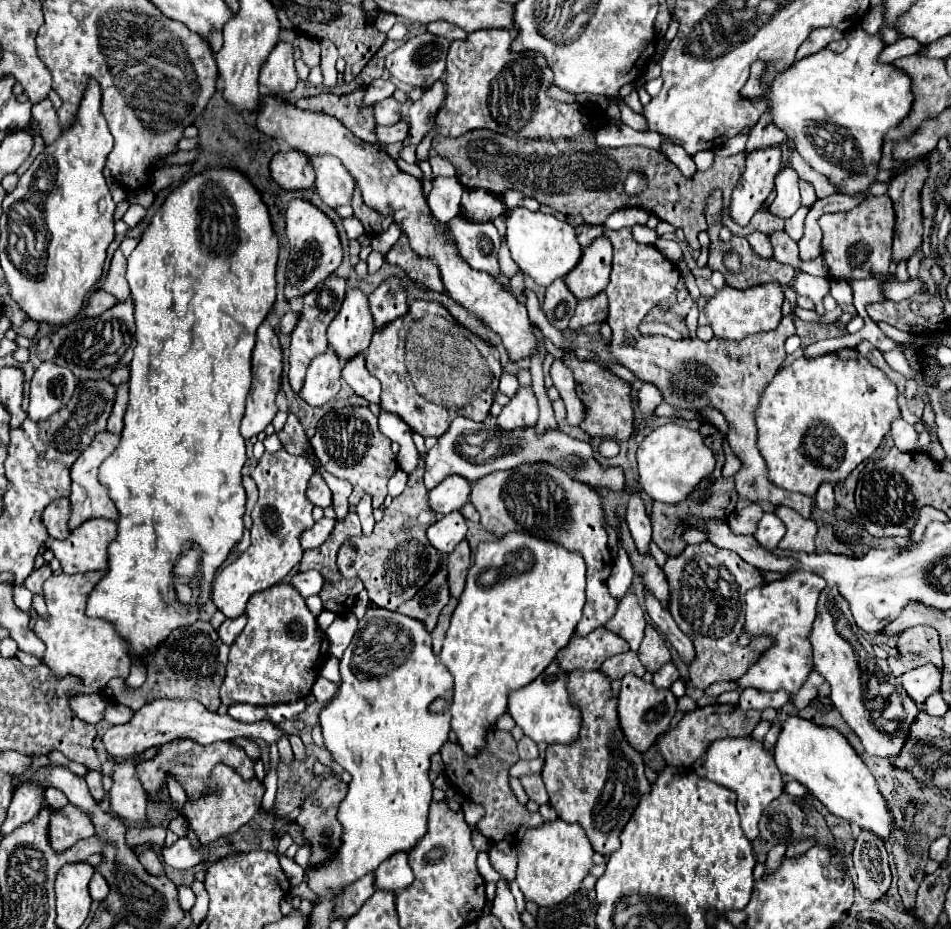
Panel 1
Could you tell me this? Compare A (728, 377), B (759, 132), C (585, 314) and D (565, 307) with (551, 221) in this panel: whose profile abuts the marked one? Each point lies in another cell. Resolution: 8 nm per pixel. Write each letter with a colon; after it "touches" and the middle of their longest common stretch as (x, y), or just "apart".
A: touches (578, 242)
B: apart
C: apart
D: touches (554, 280)

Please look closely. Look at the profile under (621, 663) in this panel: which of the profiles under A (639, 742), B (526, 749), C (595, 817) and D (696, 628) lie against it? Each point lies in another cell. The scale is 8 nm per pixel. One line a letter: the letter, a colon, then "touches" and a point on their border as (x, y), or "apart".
A: touches (631, 673)
B: apart
C: touches (606, 674)
D: apart

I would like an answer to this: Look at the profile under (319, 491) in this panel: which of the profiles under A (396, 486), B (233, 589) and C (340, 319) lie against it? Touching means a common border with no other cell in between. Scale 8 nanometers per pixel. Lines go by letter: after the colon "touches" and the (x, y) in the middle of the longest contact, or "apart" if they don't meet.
A: apart
B: touches (309, 480)
C: apart

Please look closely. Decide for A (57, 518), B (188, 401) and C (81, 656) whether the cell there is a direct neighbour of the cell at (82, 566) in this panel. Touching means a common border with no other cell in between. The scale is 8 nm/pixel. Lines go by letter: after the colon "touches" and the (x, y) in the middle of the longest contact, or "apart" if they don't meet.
A: touches (63, 538)
B: touches (109, 544)
C: touches (83, 572)

